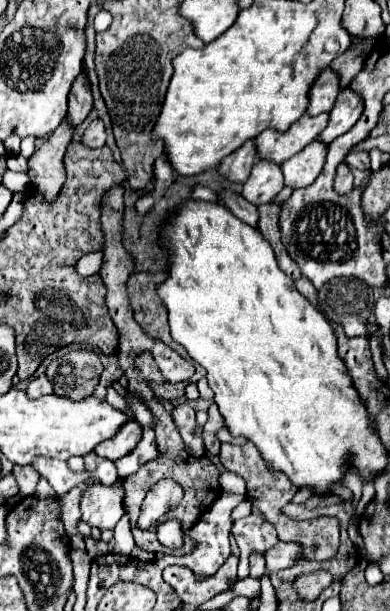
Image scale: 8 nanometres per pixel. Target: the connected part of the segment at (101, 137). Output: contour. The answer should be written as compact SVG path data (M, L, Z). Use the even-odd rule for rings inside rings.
M94 118L90 122L90 126L86 128L86 132L82 136L82 142L90 148L102 148L106 144L106 132L104 132L104 124L100 118Z

